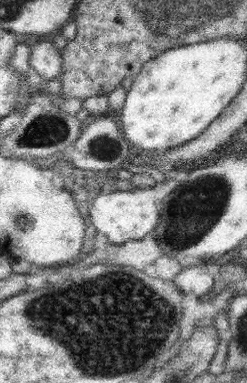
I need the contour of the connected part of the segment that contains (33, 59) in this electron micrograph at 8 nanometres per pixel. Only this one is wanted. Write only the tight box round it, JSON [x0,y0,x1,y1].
[29,41,62,81]

